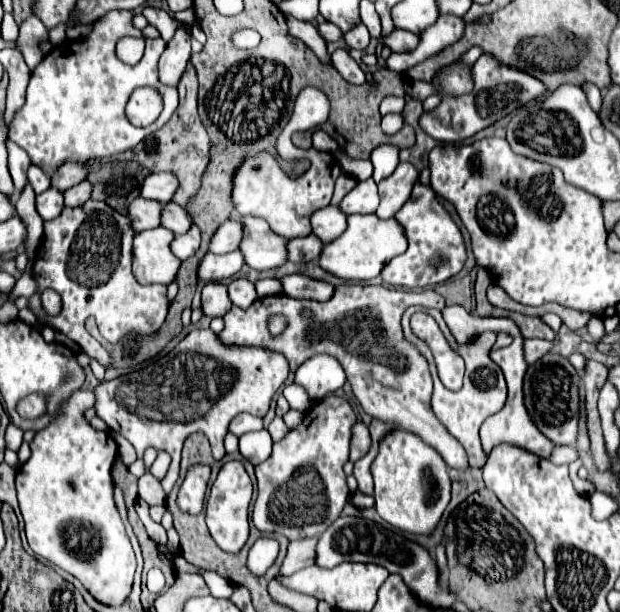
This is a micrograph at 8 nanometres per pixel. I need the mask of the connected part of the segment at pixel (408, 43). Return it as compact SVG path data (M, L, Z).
M394 29L392 35L384 37L382 41L384 41L384 45L388 45L392 51L396 51L396 53L404 53L404 51L412 51L412 49L416 49L418 43L420 43L420 37L414 35L412 31Z

